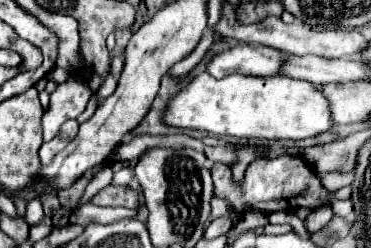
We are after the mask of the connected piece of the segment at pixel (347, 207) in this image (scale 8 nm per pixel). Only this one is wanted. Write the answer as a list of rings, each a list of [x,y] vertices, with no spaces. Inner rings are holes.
[[[351,199],[335,200],[335,202],[331,204],[331,208],[335,210],[337,216],[349,216],[349,214],[353,213],[353,203]]]

